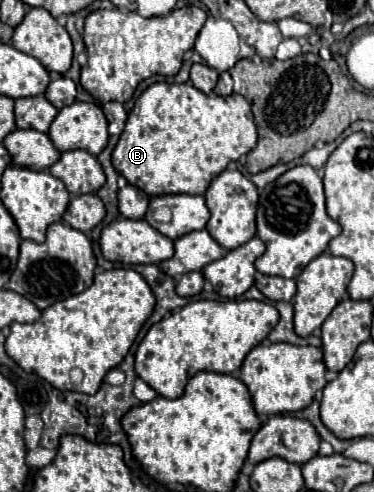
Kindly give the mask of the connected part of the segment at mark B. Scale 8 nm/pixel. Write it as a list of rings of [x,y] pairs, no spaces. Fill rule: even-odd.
[[[157,82],[153,86],[149,86],[137,100],[135,100],[135,106],[133,110],[129,112],[129,118],[125,122],[125,130],[113,150],[113,168],[135,188],[141,188],[145,194],[149,196],[163,196],[163,194],[205,194],[205,190],[209,188],[209,184],[227,168],[229,162],[235,162],[239,160],[241,154],[247,154],[255,148],[257,144],[257,128],[255,128],[255,122],[253,122],[253,112],[251,112],[251,106],[249,102],[239,96],[239,94],[229,94],[229,96],[207,96],[203,94],[201,90],[197,90],[193,84],[185,82],[185,84],[167,84],[167,82]]]

